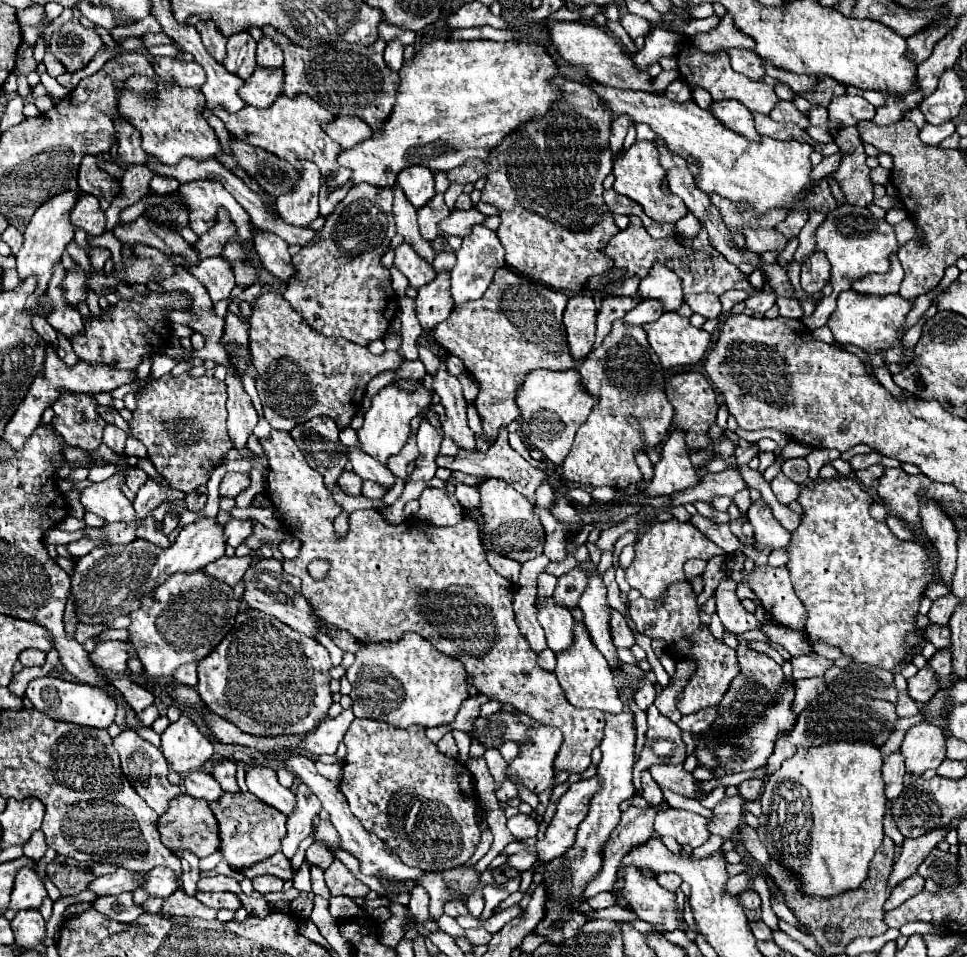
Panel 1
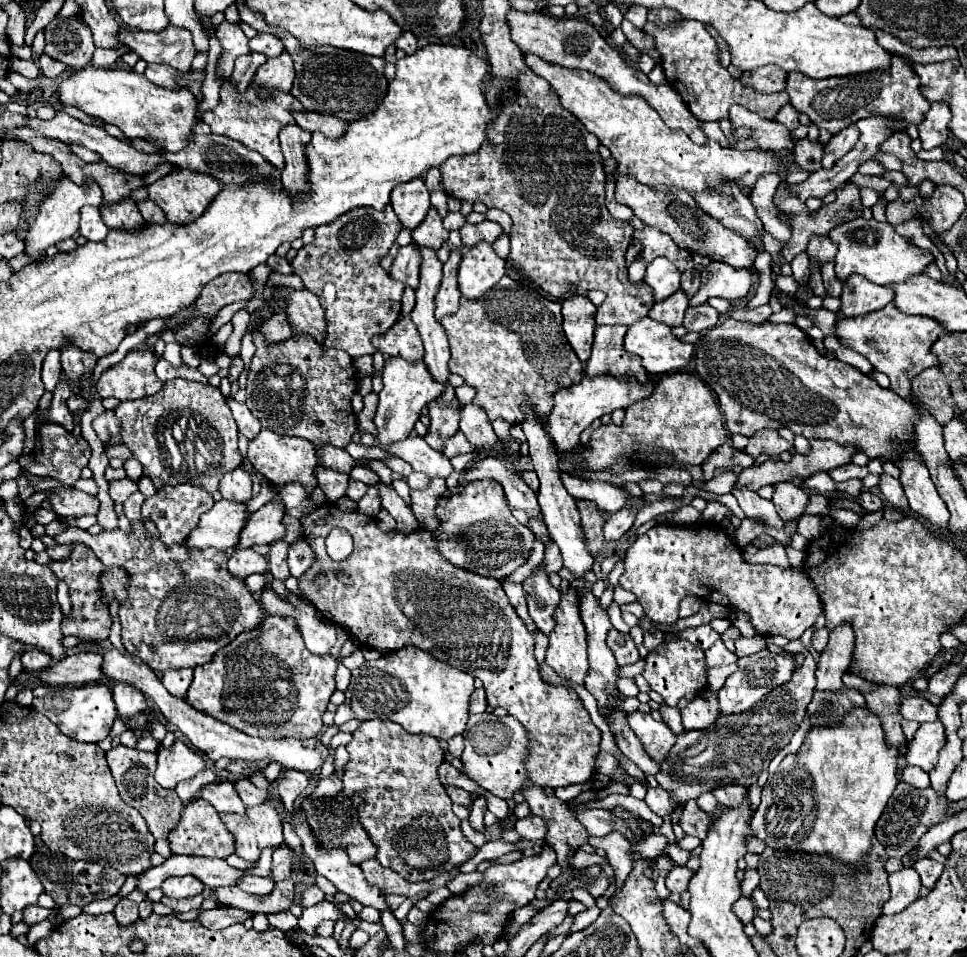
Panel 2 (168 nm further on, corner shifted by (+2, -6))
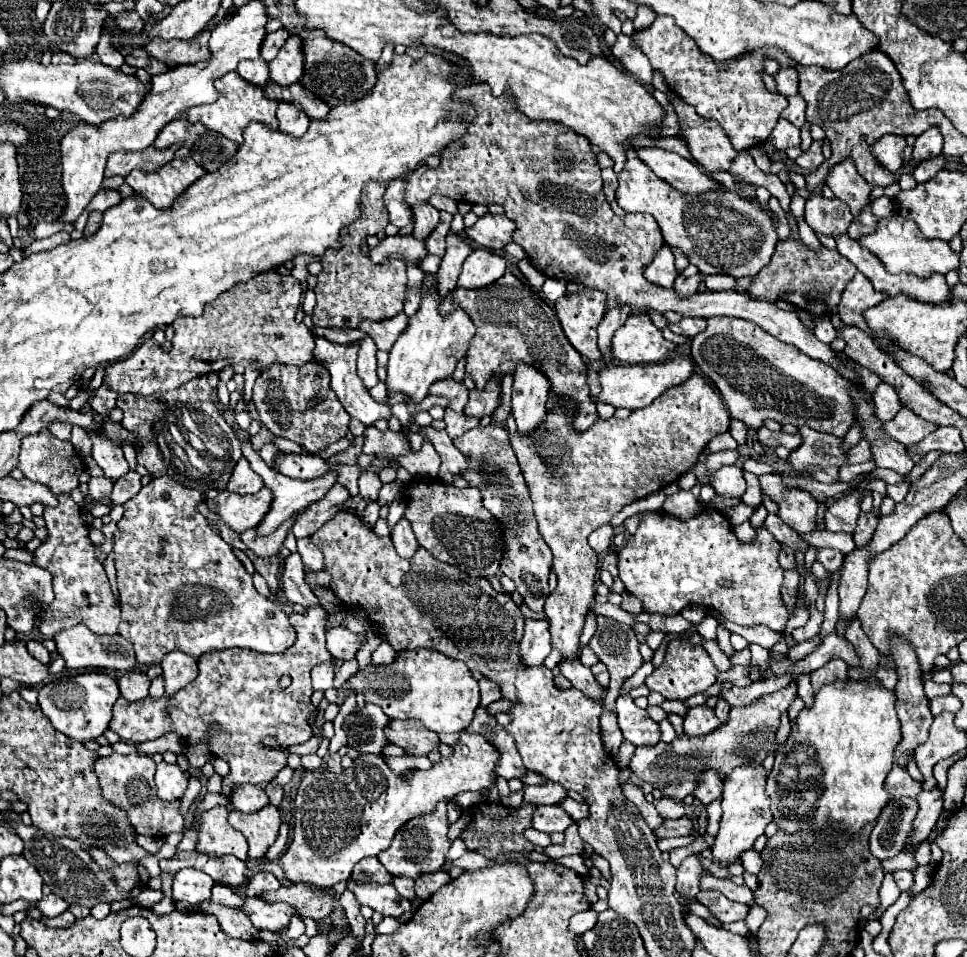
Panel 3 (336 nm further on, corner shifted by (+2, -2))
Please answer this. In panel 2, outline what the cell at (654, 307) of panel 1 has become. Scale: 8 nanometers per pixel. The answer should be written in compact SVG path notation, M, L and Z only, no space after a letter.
M680 289L680 291L676 291L676 295L660 301L660 303L654 303L652 309L648 311L648 315L656 321L662 321L662 323L668 323L674 327L674 325L682 325L686 307L688 307L688 297Z

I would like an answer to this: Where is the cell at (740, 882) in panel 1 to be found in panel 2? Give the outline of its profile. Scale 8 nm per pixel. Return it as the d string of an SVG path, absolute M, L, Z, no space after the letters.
M746 869L746 871L744 871L744 879L740 881L742 895L750 897L756 887L758 887L758 871L756 871L756 869Z

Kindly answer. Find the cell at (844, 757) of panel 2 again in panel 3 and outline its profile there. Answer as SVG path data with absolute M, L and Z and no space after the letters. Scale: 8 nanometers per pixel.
M836 679L834 683L830 685L824 685L816 697L814 697L814 703L810 707L804 707L800 711L800 715L796 717L796 727L790 729L790 735L788 735L788 741L778 749L776 753L776 761L774 761L774 767L768 775L768 785L766 785L766 791L768 791L768 797L772 801L772 813L774 813L774 823L788 831L788 833L796 833L796 831L804 831L808 827L824 827L826 823L840 823L842 827L846 827L848 831L860 831L866 823L874 821L882 807L888 803L888 793L886 793L886 777L892 769L892 751L896 747L896 743L900 741L900 719L896 715L896 693L890 691L890 689L884 689L876 683L864 683L864 681L854 681L854 679Z

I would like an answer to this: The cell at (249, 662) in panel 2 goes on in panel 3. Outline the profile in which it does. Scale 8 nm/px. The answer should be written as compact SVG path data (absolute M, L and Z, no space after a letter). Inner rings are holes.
M312 607L306 615L290 615L290 625L296 629L298 639L284 653L270 655L238 647L204 653L198 659L198 677L176 695L164 695L160 699L146 697L136 703L128 703L120 697L114 705L110 729L118 733L122 741L134 745L158 739L172 731L180 735L186 747L190 747L202 741L214 723L218 725L218 733L214 735L214 741L210 735L208 749L214 757L220 757L230 765L230 773L222 779L220 795L230 797L234 787L242 783L266 787L278 771L286 767L288 754L285 750L296 743L308 741L314 735L306 721L308 717L316 717L316 707L310 701L310 669L318 663L332 661L332 655L326 649L324 621L324 607ZM282 675L292 677L292 685L288 689L278 685ZM266 735L274 735L278 739L279 750L264 749L260 745L260 739Z

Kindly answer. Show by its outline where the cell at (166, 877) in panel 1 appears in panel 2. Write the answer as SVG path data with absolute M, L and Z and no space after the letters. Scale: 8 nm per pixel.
M170 877L162 883L162 891L166 897L184 899L204 891L204 885L196 877Z

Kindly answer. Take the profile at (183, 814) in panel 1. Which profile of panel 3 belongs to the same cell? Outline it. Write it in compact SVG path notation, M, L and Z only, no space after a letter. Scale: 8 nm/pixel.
M214 807L206 811L198 827L198 851L208 855L234 855L242 861L248 859L246 837L228 823L228 809Z

